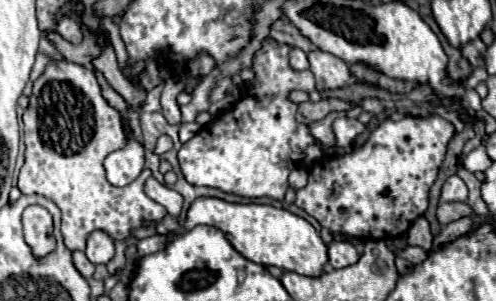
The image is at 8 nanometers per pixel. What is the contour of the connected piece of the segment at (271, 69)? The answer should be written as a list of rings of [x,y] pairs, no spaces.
[[[273,39],[263,45],[263,49],[255,55],[253,61],[253,71],[255,71],[255,81],[253,85],[247,85],[243,91],[243,97],[237,105],[233,105],[229,111],[219,113],[209,125],[205,125],[189,143],[185,143],[179,151],[179,165],[181,171],[187,179],[187,183],[195,187],[215,187],[223,193],[233,193],[239,197],[269,197],[283,201],[285,191],[287,191],[287,177],[289,171],[297,167],[303,161],[303,149],[309,143],[315,143],[315,139],[309,135],[309,127],[301,125],[295,121],[295,111],[297,105],[287,99],[289,91],[293,89],[315,89],[315,79],[311,71],[293,71],[289,67],[289,47],[279,45]]]

